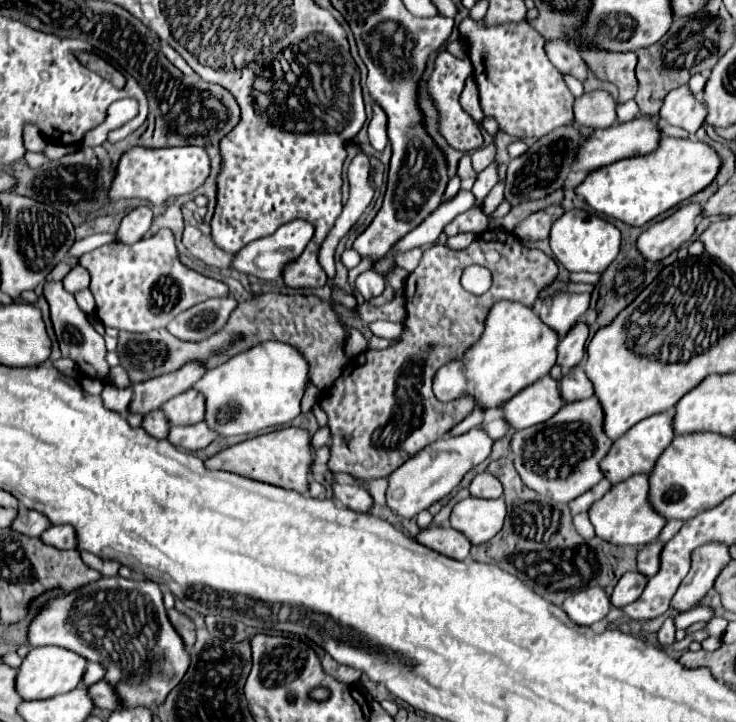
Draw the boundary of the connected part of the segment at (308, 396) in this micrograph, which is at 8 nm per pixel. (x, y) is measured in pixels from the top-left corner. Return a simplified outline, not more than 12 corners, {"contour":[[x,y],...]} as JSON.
{"contour":[[308,380],[302,412],[308,412],[312,404],[318,400],[320,390]]}

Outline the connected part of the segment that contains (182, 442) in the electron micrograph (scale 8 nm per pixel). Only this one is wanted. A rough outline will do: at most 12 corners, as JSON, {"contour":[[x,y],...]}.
{"contour":[[204,422],[172,426],[168,440],[184,450],[206,448],[216,440]]}

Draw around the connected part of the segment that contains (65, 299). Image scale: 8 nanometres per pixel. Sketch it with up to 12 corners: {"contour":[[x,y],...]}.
{"contour":[[62,282],[44,296],[62,356],[110,384],[104,338]]}

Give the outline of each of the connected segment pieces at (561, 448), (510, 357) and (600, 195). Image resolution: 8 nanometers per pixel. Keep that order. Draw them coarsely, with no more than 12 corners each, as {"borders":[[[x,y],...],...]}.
{"borders":[[[598,398],[518,430],[522,482],[570,502],[604,478]],[[524,304],[490,308],[434,394],[498,408],[544,378],[560,336]],[[692,138],[590,172],[574,188],[598,214],[644,226],[720,168]]]}

